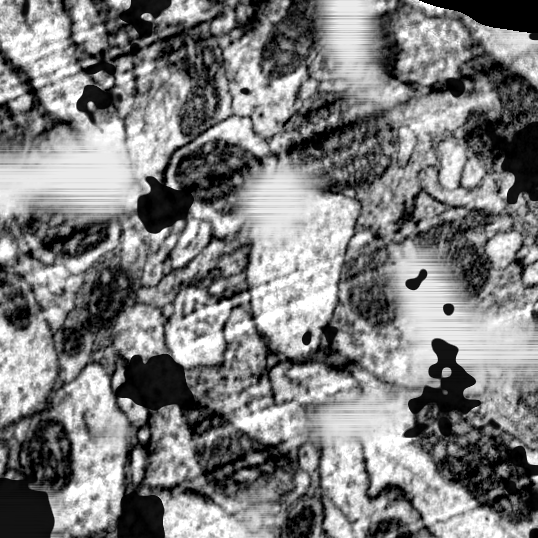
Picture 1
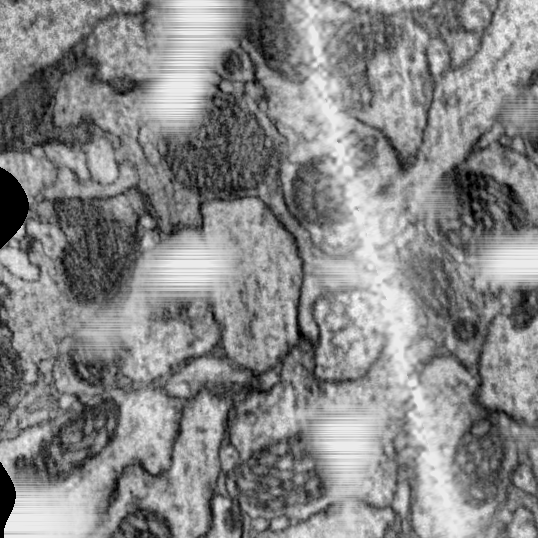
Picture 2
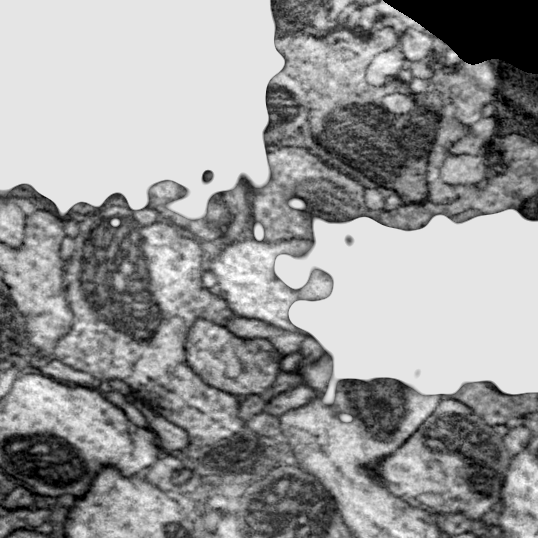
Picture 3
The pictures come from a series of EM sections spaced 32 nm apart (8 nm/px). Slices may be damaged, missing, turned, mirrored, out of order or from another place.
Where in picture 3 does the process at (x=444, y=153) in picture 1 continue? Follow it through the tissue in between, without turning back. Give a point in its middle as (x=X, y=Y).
(x=461, y=169)

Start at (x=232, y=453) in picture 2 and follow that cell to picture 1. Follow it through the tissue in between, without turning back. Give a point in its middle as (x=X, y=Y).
(x=307, y=457)

